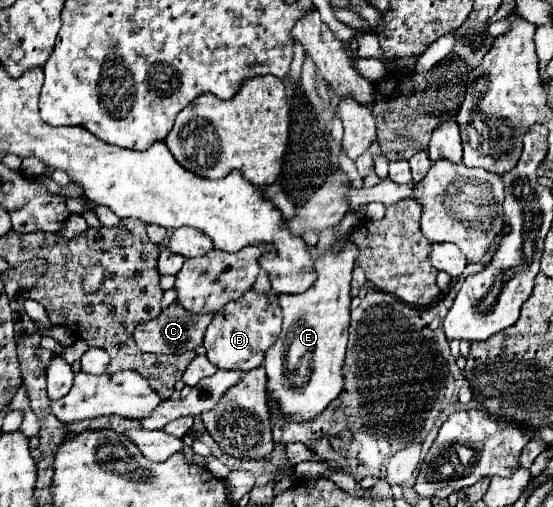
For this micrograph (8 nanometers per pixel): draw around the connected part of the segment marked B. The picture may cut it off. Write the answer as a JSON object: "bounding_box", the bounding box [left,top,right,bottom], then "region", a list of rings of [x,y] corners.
{"bounding_box":[204,289,282,371],"region":[[[250,289],[240,299],[228,303],[222,311],[214,315],[204,337],[206,357],[218,369],[232,369],[232,371],[256,369],[264,363],[266,351],[280,337],[280,327],[282,327],[282,309],[278,305],[278,295],[274,291],[256,293]]]}

